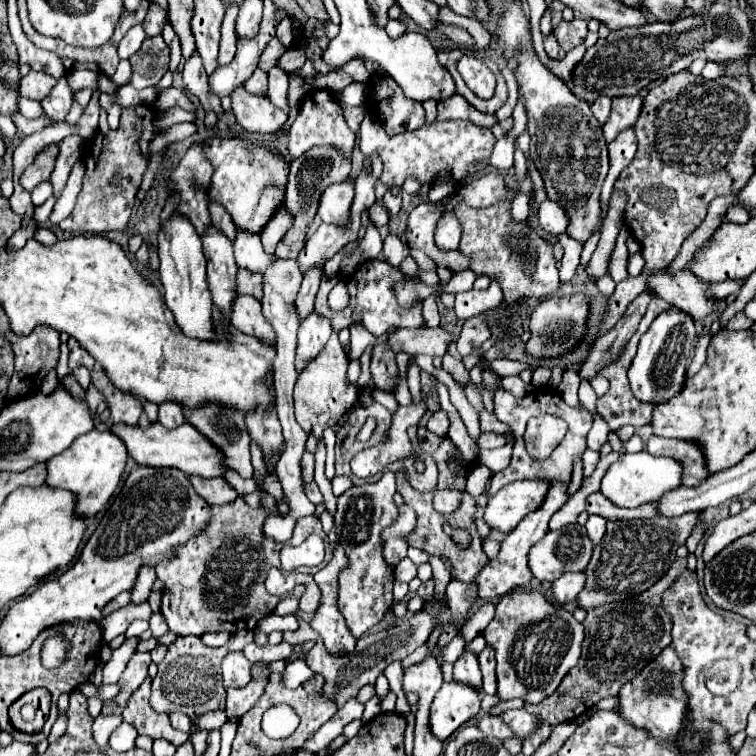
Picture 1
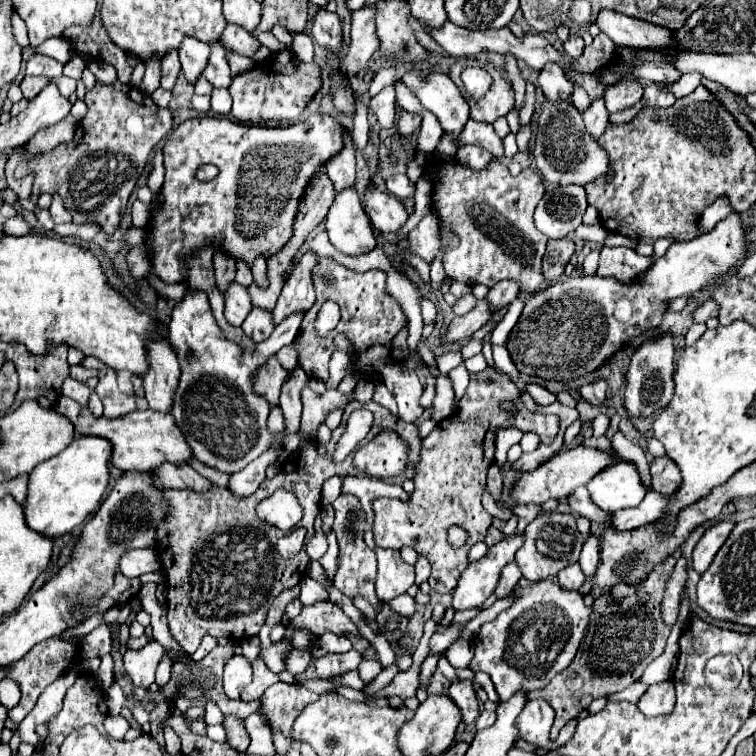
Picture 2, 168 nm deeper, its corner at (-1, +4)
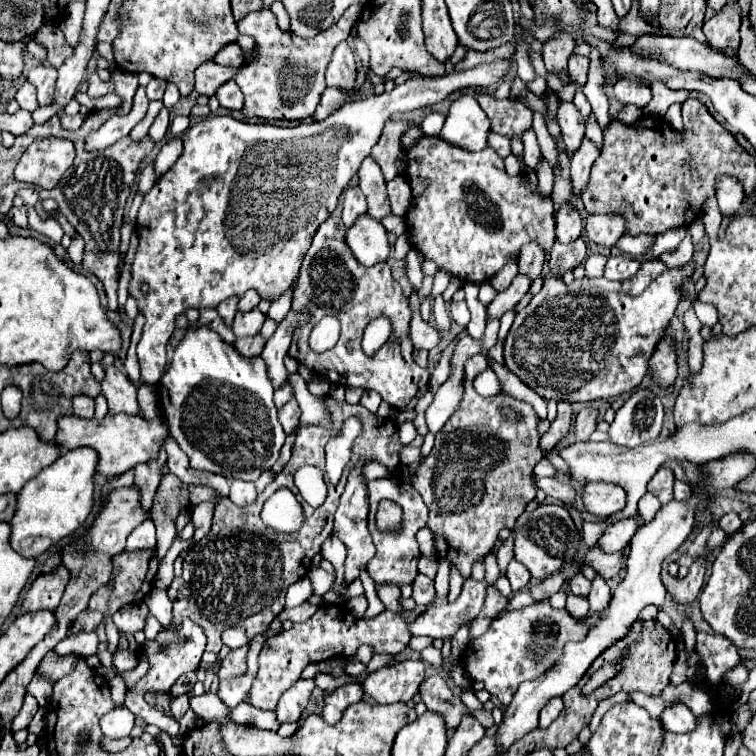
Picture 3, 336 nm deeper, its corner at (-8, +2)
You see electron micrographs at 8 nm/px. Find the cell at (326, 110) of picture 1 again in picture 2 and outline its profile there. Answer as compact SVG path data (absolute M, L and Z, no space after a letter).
M349 142L345 146L345 152L341 152L341 156L335 156L335 160L329 160L327 176L333 182L335 196L341 194L343 190L355 186L355 152L353 152L353 142Z

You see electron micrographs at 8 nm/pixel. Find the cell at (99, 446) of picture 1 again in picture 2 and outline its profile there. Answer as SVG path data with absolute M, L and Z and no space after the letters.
M75 436L61 454L41 462L41 466L29 474L27 498L23 504L27 526L47 538L59 538L83 524L101 504L101 496L109 480L109 456L111 446L103 438Z

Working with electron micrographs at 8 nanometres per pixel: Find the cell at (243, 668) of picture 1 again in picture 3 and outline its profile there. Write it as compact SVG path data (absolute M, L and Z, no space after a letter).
M256 636L250 640L250 652L248 652L248 668L244 674L234 676L230 680L222 680L220 682L220 690L218 696L224 704L228 704L230 708L236 708L240 702L244 702L246 694L250 692L250 686L256 678L256 670L258 670L258 654L264 646L266 638L264 636Z

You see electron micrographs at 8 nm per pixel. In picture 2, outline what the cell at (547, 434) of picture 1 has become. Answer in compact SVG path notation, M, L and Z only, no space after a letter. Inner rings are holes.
M485 368L479 374L471 374L471 382L467 386L465 396L461 398L461 416L453 414L441 420L433 432L421 442L421 460L419 470L413 474L415 492L409 504L389 498L373 500L373 536L375 544L381 548L403 548L409 546L417 554L425 556L431 564L431 590L445 594L453 592L461 572L467 568L467 552L473 544L485 538L491 526L491 514L485 512L481 504L487 470L495 462L495 430L515 426L521 432L535 432L541 442L553 440L557 434L557 418L551 414L537 414L527 410L521 404L521 392L509 376L495 372L493 368ZM503 400L513 400L519 412L509 418L499 404ZM451 526L459 526L467 532L467 542L461 548L453 548L447 540L447 530Z

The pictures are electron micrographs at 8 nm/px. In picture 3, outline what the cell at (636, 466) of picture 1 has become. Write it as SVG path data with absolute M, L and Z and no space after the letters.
M590 482L584 486L582 500L586 510L602 520L626 506L626 490L612 482Z

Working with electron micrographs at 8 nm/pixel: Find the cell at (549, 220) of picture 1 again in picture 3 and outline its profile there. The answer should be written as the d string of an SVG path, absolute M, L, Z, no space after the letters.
M568 202L560 206L560 210L554 212L554 222L556 222L556 238L562 244L570 244L582 236L584 222L582 222L580 210L574 204Z

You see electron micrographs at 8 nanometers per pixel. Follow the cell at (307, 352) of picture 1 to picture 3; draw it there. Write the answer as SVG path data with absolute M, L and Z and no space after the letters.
M234 480L232 488L230 488L230 498L236 506L248 506L256 500L258 492L256 492L256 484L254 482L246 482L246 480Z

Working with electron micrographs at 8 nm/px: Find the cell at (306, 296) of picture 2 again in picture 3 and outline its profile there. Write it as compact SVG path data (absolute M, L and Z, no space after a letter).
M290 310L286 314L286 318L278 324L274 336L264 346L262 358L266 360L268 374L270 374L270 380L272 380L274 388L284 384L286 378L288 378L286 368L284 368L284 356L288 354L288 348L290 348L290 342L292 342L292 336L296 332L298 322L308 322L308 318L310 318L310 314L302 314L302 312Z

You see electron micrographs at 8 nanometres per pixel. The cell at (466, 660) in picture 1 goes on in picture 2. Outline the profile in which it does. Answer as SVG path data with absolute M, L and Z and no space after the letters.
M467 680L453 682L451 688L449 688L449 698L459 708L463 724L473 724L477 720L477 716L479 716L479 702L475 698L475 690L473 690L471 682L467 682Z

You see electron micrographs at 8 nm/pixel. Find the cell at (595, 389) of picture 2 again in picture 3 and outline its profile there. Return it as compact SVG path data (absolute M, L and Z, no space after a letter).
M588 406L576 416L576 424L574 424L576 440L588 440L590 438L590 434L596 430L596 418L598 418L596 406Z

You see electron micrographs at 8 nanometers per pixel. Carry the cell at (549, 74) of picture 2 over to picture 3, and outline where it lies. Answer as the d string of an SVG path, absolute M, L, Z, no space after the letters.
M562 100L560 108L558 108L558 124L562 130L562 138L566 142L568 156L572 156L572 152L580 146L580 142L584 138L584 118L572 102Z

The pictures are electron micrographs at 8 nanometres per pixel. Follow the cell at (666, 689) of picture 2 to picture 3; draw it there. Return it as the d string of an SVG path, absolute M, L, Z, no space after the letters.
M674 702L670 706L666 706L662 710L662 718L660 718L662 726L666 730L672 730L672 732L690 732L694 730L696 726L696 716L692 714L692 710L686 706L686 704L680 704L680 702Z

